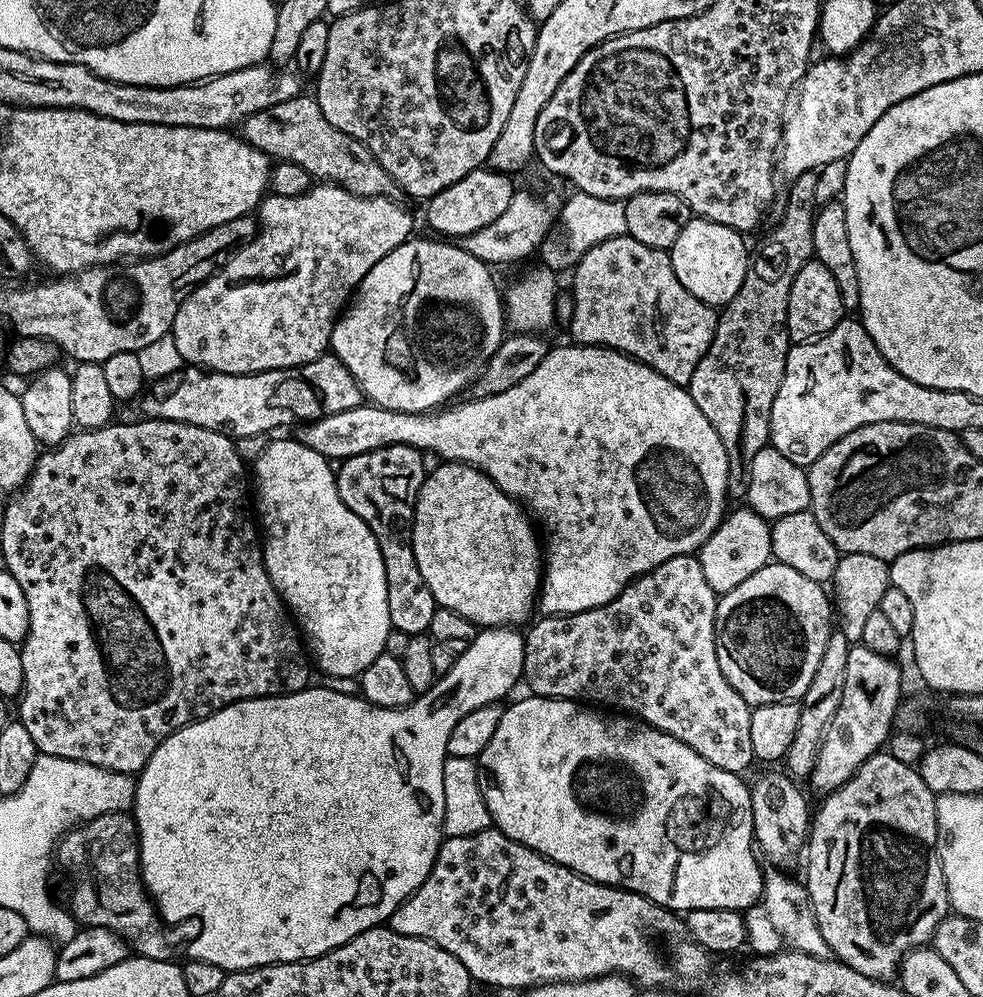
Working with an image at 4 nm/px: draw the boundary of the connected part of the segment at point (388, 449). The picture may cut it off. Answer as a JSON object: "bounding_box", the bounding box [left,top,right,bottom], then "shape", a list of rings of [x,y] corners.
{"bounding_box":[335,444,438,637],"shape":[[[391,444],[378,450],[370,450],[366,454],[351,456],[335,469],[336,489],[342,502],[346,502],[346,506],[350,506],[350,510],[354,510],[354,514],[358,514],[358,518],[362,518],[362,522],[370,526],[378,542],[378,550],[382,550],[382,562],[388,583],[386,598],[390,606],[392,627],[402,630],[409,637],[427,633],[430,618],[434,618],[434,610],[438,607],[434,594],[430,594],[430,586],[426,586],[426,578],[422,578],[418,570],[418,562],[412,549],[412,515],[416,512],[416,496],[424,485],[426,475],[422,470],[420,454],[421,449],[411,448],[409,444]]]}

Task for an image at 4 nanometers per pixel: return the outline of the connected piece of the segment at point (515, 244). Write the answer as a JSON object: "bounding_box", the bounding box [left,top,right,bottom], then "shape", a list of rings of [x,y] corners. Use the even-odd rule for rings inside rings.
{"bounding_box":[458,190,554,264],"shape":[[[516,190],[510,198],[510,206],[506,206],[506,211],[498,214],[498,218],[490,222],[490,226],[482,226],[482,230],[474,230],[474,234],[459,237],[458,243],[483,264],[510,264],[539,249],[542,241],[550,235],[552,218],[554,222],[554,212],[552,216],[552,208],[546,201],[535,200],[530,193]]]}

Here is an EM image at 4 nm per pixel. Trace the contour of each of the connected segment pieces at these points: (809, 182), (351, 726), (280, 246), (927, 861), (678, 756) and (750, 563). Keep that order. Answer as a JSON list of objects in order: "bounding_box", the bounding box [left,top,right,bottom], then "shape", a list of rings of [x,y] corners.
[{"bounding_box":[686,171,817,497],"shape":[[[804,171],[793,177],[788,196],[782,210],[782,218],[763,240],[760,253],[753,255],[746,280],[739,288],[738,294],[728,304],[719,309],[716,318],[716,333],[698,366],[694,366],[694,374],[686,385],[690,398],[706,414],[710,426],[722,438],[722,446],[728,459],[728,494],[729,497],[747,497],[748,468],[752,464],[754,454],[770,444],[770,410],[774,406],[774,398],[778,398],[778,386],[782,386],[782,378],[786,370],[786,358],[790,341],[788,338],[788,306],[790,287],[794,277],[802,270],[805,263],[813,259],[813,219],[816,217],[817,171]]]},{"bounding_box":[134,626,524,973],"shape":[[[512,626],[507,628],[485,628],[477,631],[474,642],[470,642],[467,650],[457,655],[454,666],[450,671],[436,679],[434,686],[430,686],[430,690],[419,693],[412,703],[407,704],[405,708],[383,708],[377,704],[371,704],[370,701],[361,698],[359,695],[348,695],[346,693],[338,693],[337,690],[309,686],[303,688],[300,692],[286,694],[285,696],[263,696],[253,700],[239,700],[237,704],[226,706],[222,710],[218,710],[201,720],[196,720],[193,724],[188,724],[185,728],[180,728],[174,734],[170,734],[170,738],[166,738],[166,742],[162,742],[162,746],[158,746],[158,750],[154,750],[154,754],[150,754],[150,762],[146,762],[146,766],[135,777],[136,802],[134,805],[134,819],[136,822],[136,835],[140,842],[140,878],[144,881],[145,889],[161,921],[165,925],[171,926],[171,924],[180,924],[183,920],[200,920],[200,933],[189,942],[188,954],[186,954],[187,959],[214,962],[214,966],[223,968],[225,973],[241,972],[247,968],[261,968],[267,964],[297,964],[300,960],[313,960],[316,956],[326,954],[330,950],[350,942],[358,934],[383,925],[391,917],[395,908],[399,908],[408,897],[413,896],[418,890],[418,886],[422,886],[422,882],[426,882],[426,878],[436,861],[436,855],[441,843],[445,839],[444,811],[446,810],[446,798],[442,795],[442,766],[449,757],[448,739],[450,738],[450,730],[454,730],[454,726],[458,726],[459,720],[466,718],[466,714],[470,714],[470,710],[478,710],[478,706],[486,706],[487,704],[503,701],[503,696],[516,683],[518,685],[521,683],[524,674],[524,636],[516,632],[519,631]]]},{"bounding_box":[170,182,413,376],"shape":[[[327,182],[313,183],[311,188],[297,196],[265,195],[264,199],[260,201],[258,209],[256,235],[247,244],[237,248],[229,256],[227,262],[220,265],[208,279],[189,291],[188,297],[182,302],[178,314],[174,318],[170,334],[174,338],[174,346],[178,346],[178,354],[182,354],[184,364],[199,366],[214,372],[245,376],[251,372],[265,372],[275,368],[297,368],[299,364],[308,364],[311,360],[317,360],[319,356],[325,355],[330,348],[332,328],[336,325],[336,318],[349,303],[350,297],[362,282],[362,278],[377,262],[386,258],[386,254],[390,254],[390,250],[394,250],[413,235],[411,214],[402,205],[395,204],[396,202],[395,199],[387,196],[359,196],[350,190],[340,188],[337,184]]]},{"bounding_box":[806,750,949,981],"shape":[[[887,750],[874,753],[840,788],[827,793],[820,804],[820,809],[815,809],[810,820],[810,831],[806,837],[806,856],[808,852],[808,903],[812,906],[812,913],[818,922],[818,930],[822,930],[822,938],[826,938],[828,951],[835,959],[842,961],[846,966],[858,970],[858,974],[866,974],[866,978],[891,981],[899,973],[900,964],[904,955],[913,948],[923,948],[932,939],[932,935],[938,930],[938,926],[949,915],[948,887],[942,874],[940,854],[936,843],[938,842],[938,818],[936,817],[937,793],[922,782],[919,771],[913,765],[906,762],[898,762]]]},{"bounding_box":[478,694,765,914],"shape":[[[531,694],[525,695],[525,697],[525,700],[516,700],[512,705],[507,705],[504,708],[502,722],[498,722],[498,730],[494,730],[494,738],[490,738],[489,744],[486,745],[486,750],[482,750],[482,754],[478,757],[482,798],[490,810],[493,825],[499,828],[502,834],[514,838],[514,842],[518,842],[538,854],[542,854],[547,860],[553,860],[556,864],[561,864],[570,870],[574,870],[579,876],[585,876],[587,880],[593,880],[599,884],[608,884],[612,888],[624,888],[628,892],[637,892],[646,898],[650,898],[653,902],[660,904],[664,908],[672,909],[677,914],[687,914],[694,910],[718,910],[719,908],[740,912],[750,906],[754,906],[754,902],[760,900],[760,895],[764,893],[765,873],[763,871],[760,872],[760,864],[756,861],[757,853],[754,851],[754,837],[752,834],[752,789],[747,783],[744,785],[745,777],[743,775],[731,772],[730,770],[722,770],[718,766],[706,762],[706,758],[702,758],[702,754],[694,754],[694,750],[690,750],[690,746],[686,746],[678,738],[674,738],[657,728],[652,728],[649,724],[637,722],[627,715],[604,714],[608,716],[599,716],[598,713],[591,712],[591,710],[596,710],[574,700],[552,700],[548,696],[533,696]]]},{"bounding_box":[698,508,773,594],"shape":[[[734,508],[725,515],[724,521],[714,530],[714,534],[710,534],[710,538],[706,538],[706,542],[698,549],[702,574],[718,594],[734,590],[734,586],[746,582],[750,574],[758,574],[758,570],[762,570],[762,566],[766,566],[773,559],[771,523],[763,520],[753,508]]]}]

